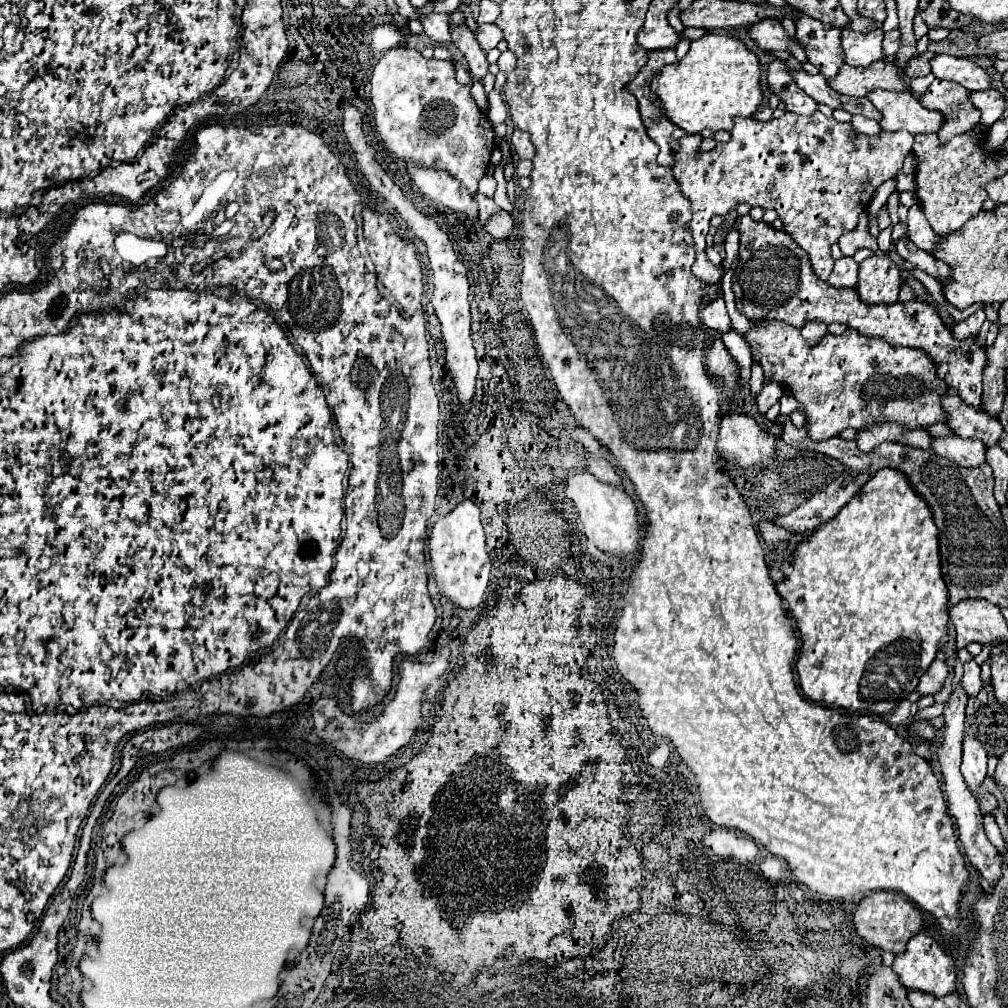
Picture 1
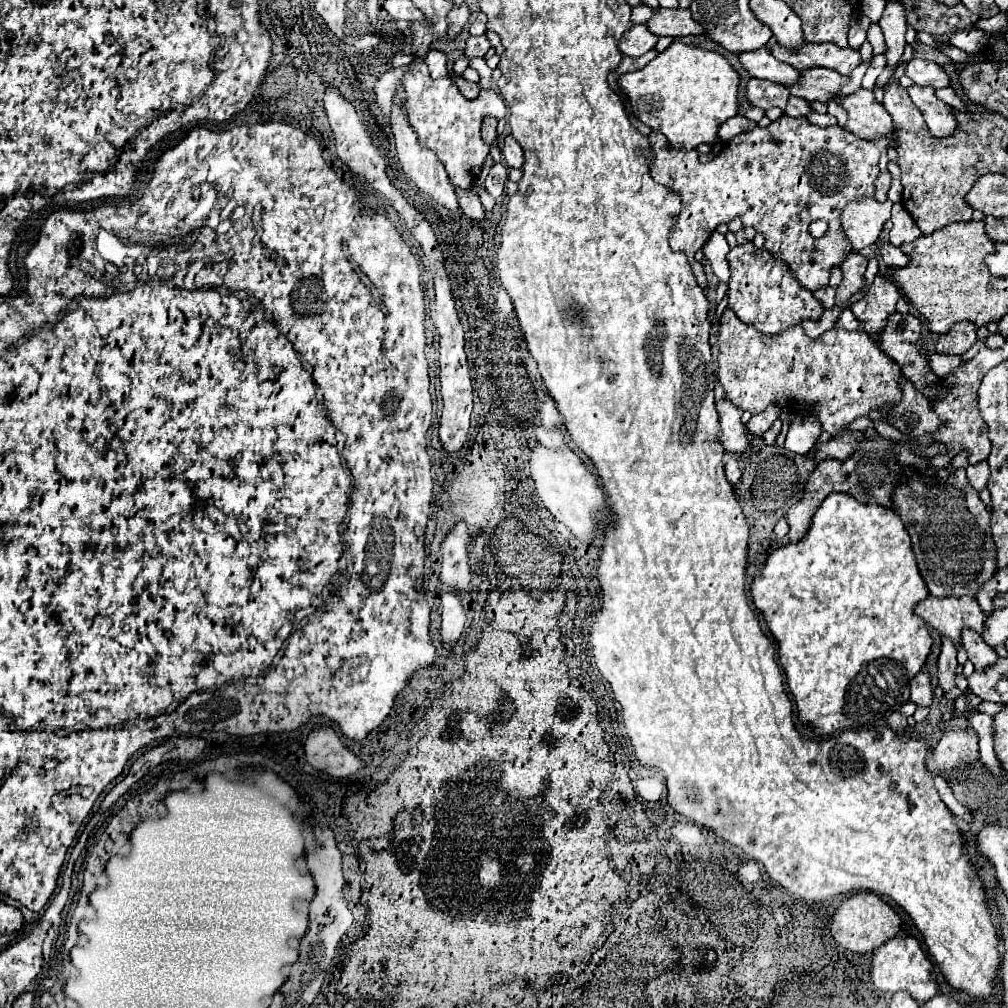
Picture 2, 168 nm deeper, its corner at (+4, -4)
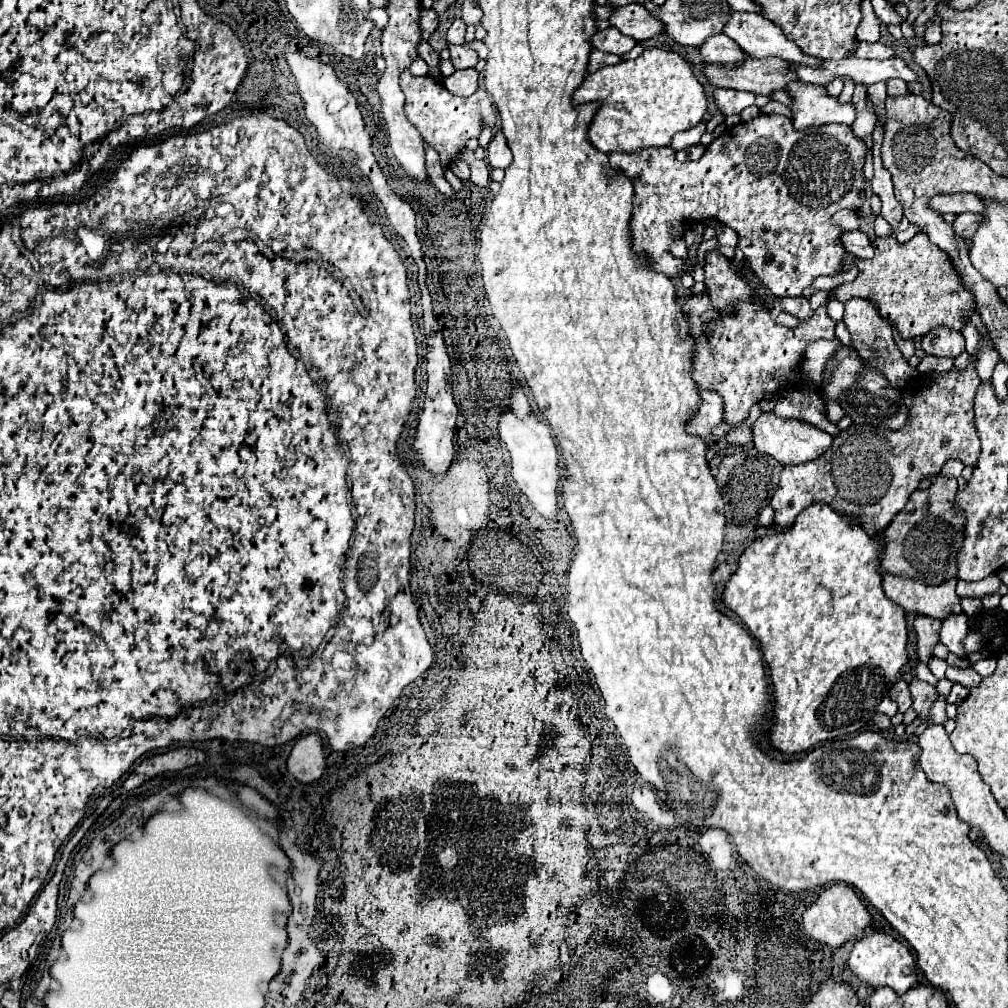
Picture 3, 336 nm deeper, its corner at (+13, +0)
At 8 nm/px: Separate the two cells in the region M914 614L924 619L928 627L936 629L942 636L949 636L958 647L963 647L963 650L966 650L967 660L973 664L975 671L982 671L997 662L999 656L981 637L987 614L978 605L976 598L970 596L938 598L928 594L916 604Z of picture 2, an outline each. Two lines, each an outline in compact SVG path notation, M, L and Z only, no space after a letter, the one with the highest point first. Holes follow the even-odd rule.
M928 594L914 607L914 614L924 619L928 627L936 629L942 636L949 636L959 647L959 634L963 628L984 632L987 614L976 598L970 596L938 598Z
M963 628L959 634L959 640L963 650L966 650L967 660L973 664L975 671L982 671L997 662L999 657L997 653L990 644L983 641L981 634L973 629Z

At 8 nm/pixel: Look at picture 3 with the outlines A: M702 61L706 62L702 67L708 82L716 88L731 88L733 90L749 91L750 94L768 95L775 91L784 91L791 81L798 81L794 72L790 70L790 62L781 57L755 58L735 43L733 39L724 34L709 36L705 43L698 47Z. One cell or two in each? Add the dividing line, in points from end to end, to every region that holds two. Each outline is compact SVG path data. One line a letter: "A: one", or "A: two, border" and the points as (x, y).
A: two, border (749, 55), (743, 62), (733, 67), (725, 67), (721, 64), (710, 62), (706, 63)

